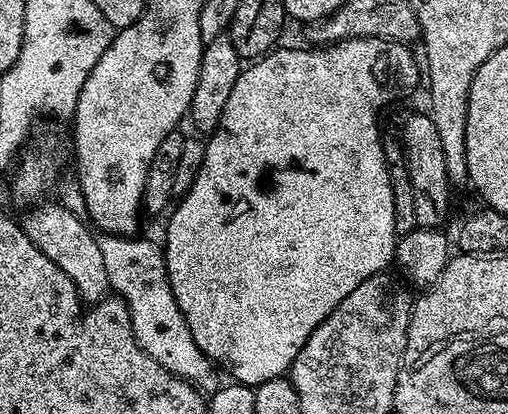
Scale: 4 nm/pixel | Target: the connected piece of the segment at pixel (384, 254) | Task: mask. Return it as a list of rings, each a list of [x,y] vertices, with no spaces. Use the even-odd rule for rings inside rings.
[[[355,37],[323,47],[280,48],[273,48],[272,52],[255,58],[249,64],[252,65],[249,69],[248,66],[241,68],[238,83],[234,83],[234,91],[230,91],[230,100],[226,103],[226,111],[222,111],[216,132],[207,138],[202,167],[194,183],[167,214],[168,226],[164,229],[162,240],[170,287],[190,327],[194,343],[198,343],[200,350],[221,370],[228,369],[233,382],[253,387],[275,377],[284,377],[291,370],[306,339],[310,339],[310,335],[331,315],[334,307],[338,307],[338,303],[342,303],[342,299],[346,299],[346,295],[350,295],[358,283],[366,283],[366,279],[375,273],[385,272],[389,268],[387,265],[395,255],[398,234],[394,227],[394,191],[384,158],[385,138],[380,137],[380,108],[388,101],[388,93],[384,89],[408,89],[412,81],[419,77],[421,80],[422,77],[421,66],[419,69],[412,65],[412,53],[408,50],[411,48],[398,41]]]

